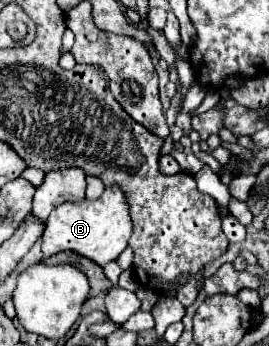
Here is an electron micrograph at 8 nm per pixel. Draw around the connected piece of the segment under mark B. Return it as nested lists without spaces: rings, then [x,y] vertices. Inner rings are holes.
[[[108,187],[96,201],[84,199],[80,203],[62,203],[50,213],[46,229],[42,233],[42,257],[50,257],[62,251],[74,251],[104,267],[126,249],[130,235],[132,221],[126,197],[118,187]]]

